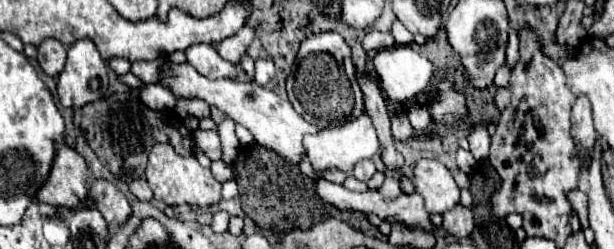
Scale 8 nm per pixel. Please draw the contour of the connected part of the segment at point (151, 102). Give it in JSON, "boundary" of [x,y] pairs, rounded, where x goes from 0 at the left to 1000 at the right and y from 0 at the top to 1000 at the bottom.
{"boundary":[[[233,341],[230,406],[243,438],[259,438],[259,446],[282,446],[285,430],[285,382],[262,341]]]}

